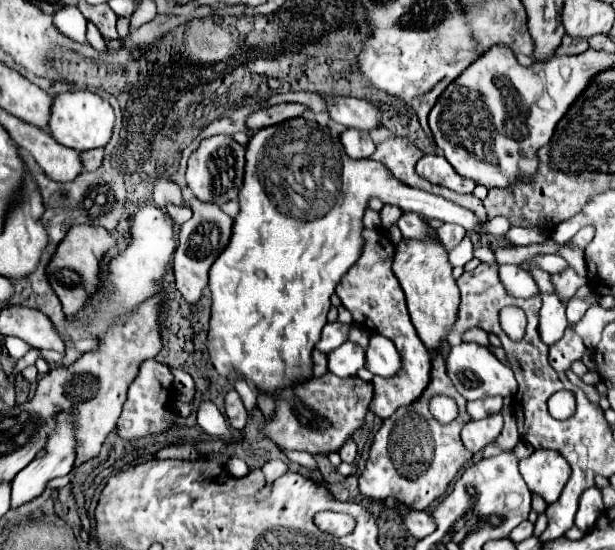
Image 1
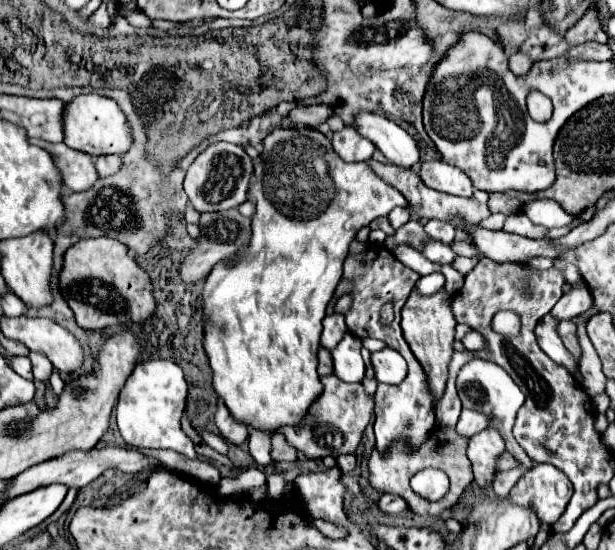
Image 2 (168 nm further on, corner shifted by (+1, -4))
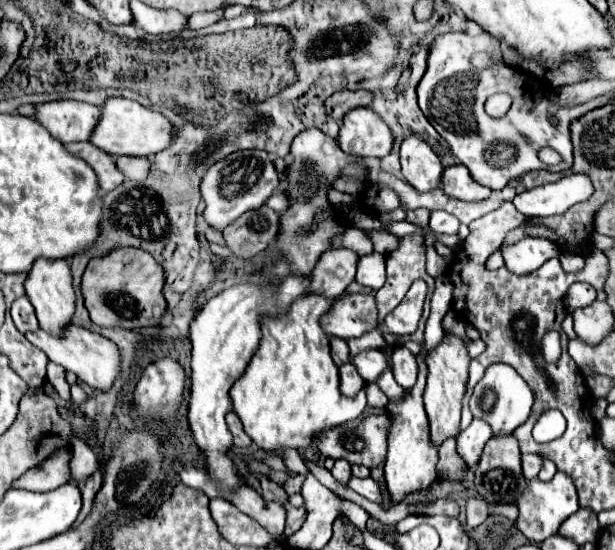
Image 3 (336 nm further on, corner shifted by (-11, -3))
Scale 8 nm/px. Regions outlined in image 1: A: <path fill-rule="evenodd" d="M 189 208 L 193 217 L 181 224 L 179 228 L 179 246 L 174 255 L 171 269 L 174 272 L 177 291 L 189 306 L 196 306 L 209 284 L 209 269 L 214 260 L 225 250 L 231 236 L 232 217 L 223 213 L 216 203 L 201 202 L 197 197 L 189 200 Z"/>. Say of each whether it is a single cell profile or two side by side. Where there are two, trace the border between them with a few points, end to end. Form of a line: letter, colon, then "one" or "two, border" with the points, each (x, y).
A: one

